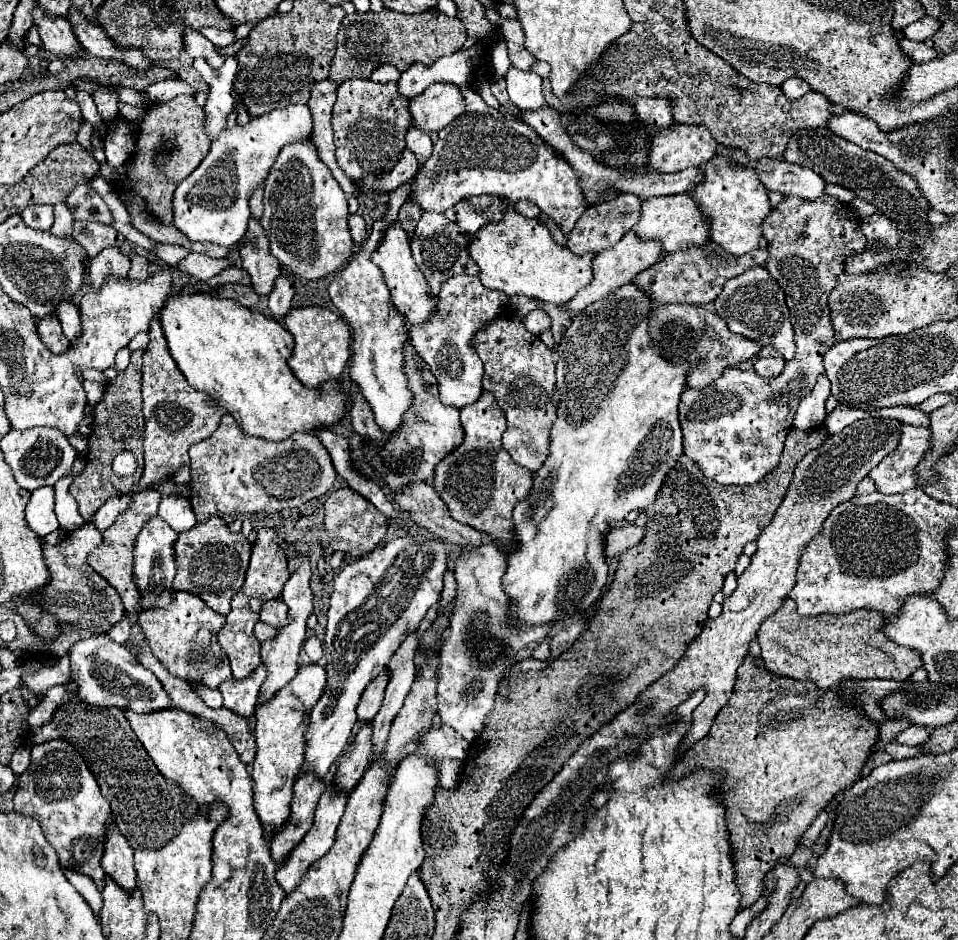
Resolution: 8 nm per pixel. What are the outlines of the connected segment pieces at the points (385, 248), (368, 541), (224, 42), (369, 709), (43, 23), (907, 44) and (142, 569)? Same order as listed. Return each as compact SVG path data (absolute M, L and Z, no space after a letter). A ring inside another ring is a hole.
M394 222L386 230L384 236L386 236L384 242L372 252L372 262L382 270L384 278L386 278L386 284L390 288L390 294L392 294L394 306L406 316L406 320L412 326L418 326L418 324L430 320L430 316L438 310L438 298L432 296L424 274L414 264L414 258L412 258L412 252L410 252L410 240L408 240L408 234L402 230L402 226Z
M348 486L334 490L326 498L326 532L330 536L330 546L334 550L342 550L348 556L360 558L380 544L380 540L386 536L386 530L388 518L372 502L368 502L364 496L350 490Z
M202 28L200 34L204 38L208 38L212 44L216 46L230 46L234 44L234 32L232 30L218 30L218 28Z
M382 670L378 678L374 678L362 698L360 698L360 704L358 704L358 720L372 720L376 716L376 712L380 710L382 706L382 698L384 698L384 690L386 690L386 684L388 684L388 672Z
M36 6L32 14L34 14L34 26L38 28L40 38L50 54L58 58L78 58L78 52L84 52L66 18L48 16L40 6Z
M900 38L900 48L918 64L930 62L930 60L936 60L936 58L942 56L934 48L928 48L924 42L914 42L914 40L908 40L908 38Z
M160 516L152 518L134 542L134 566L132 576L136 590L140 592L140 608L154 610L164 608L172 600L172 580L176 576L176 560L174 560L174 542L178 532L172 530Z

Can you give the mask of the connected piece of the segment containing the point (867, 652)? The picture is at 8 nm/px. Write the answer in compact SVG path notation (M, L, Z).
M786 598L778 612L770 614L758 630L764 666L778 676L810 680L820 688L830 688L844 678L888 678L908 680L922 666L922 658L912 648L894 644L882 628L888 624L878 612L854 610L844 616L798 616L794 600Z

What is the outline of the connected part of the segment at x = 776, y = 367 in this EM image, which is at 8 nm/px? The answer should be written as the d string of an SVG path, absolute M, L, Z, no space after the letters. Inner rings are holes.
M762 356L754 362L754 370L758 376L764 376L764 378L774 378L778 374L782 374L784 370L784 364L786 360L782 356Z

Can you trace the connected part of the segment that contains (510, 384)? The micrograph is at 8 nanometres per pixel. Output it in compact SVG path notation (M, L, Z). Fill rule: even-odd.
M502 316L502 320L490 320L474 334L472 348L484 362L482 388L494 394L496 404L504 410L508 420L508 428L502 438L504 450L512 456L516 464L536 472L548 456L550 428L556 420L556 408L552 404L552 350L538 336L530 334L516 316Z

